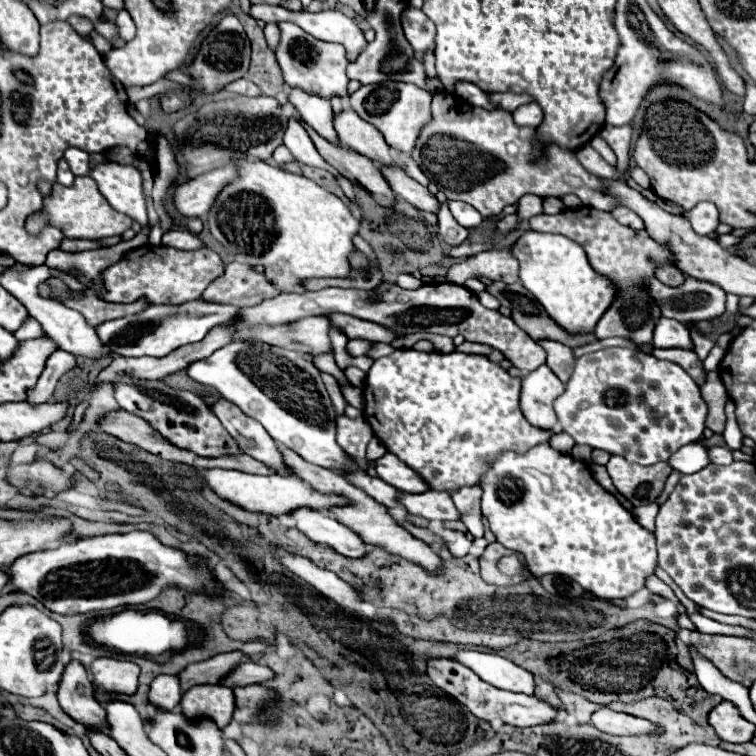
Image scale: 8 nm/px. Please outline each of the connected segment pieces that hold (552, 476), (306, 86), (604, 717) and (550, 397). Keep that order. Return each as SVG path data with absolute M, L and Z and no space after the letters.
M538 444L526 452L502 452L480 480L482 516L488 520L496 540L522 554L532 576L562 574L576 580L584 590L602 600L632 596L644 586L646 576L656 568L656 538L642 528L620 502L606 492L590 474L588 464L554 450L550 444Z
M278 22L280 28L280 44L276 48L276 60L282 68L284 82L288 86L300 86L306 92L312 92L322 98L332 98L332 96L348 96L346 86L346 54L340 44L328 44L322 40L316 40L308 32L304 32L300 26L294 22Z
M598 708L592 714L592 724L606 732L606 734L618 734L618 736L634 736L634 734L648 734L648 732L658 732L658 726L650 724L648 720L614 712L610 708Z
M542 364L534 372L522 378L520 392L520 410L526 420L542 430L558 430L558 420L552 408L552 402L558 394L564 392L564 384L554 376L554 372Z

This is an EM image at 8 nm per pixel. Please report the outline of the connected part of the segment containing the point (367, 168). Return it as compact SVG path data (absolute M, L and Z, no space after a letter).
M300 120L300 124L306 128L306 132L312 138L320 156L328 164L332 164L344 178L348 178L352 184L358 184L358 186L366 188L380 206L390 208L394 204L394 192L390 190L388 182L384 180L382 172L378 170L378 166L372 160L354 152L352 148L328 142L326 138L318 136L318 132L314 134L312 128L304 120Z

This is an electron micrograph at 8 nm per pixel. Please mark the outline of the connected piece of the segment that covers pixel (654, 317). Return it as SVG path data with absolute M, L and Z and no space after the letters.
M578 208L578 210L562 210L554 216L536 216L536 218L530 218L530 226L532 230L538 230L538 232L562 232L566 238L578 242L584 250L586 250L586 256L592 264L592 268L596 268L600 274L608 276L610 280L614 280L618 286L620 286L620 294L616 298L616 302L610 306L610 310L602 316L602 320L598 322L594 334L596 338L610 338L610 336L620 336L620 338L628 338L632 340L634 344L650 344L652 342L652 332L654 332L654 326L660 318L660 310L656 310L656 304L652 302L650 296L646 296L646 290L642 288L642 278L646 276L654 276L654 268L656 264L660 262L672 262L672 254L662 250L658 246L657 242L654 242L646 230L630 230L628 226L622 226L618 224L618 220L614 220L614 216L610 212L602 212L602 210L594 210L594 208Z

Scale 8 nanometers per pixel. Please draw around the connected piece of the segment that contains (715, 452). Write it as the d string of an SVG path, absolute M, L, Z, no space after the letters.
M712 446L712 448L708 450L708 456L710 456L710 460L712 460L714 464L730 464L730 462L734 462L732 450L726 448L726 446Z

